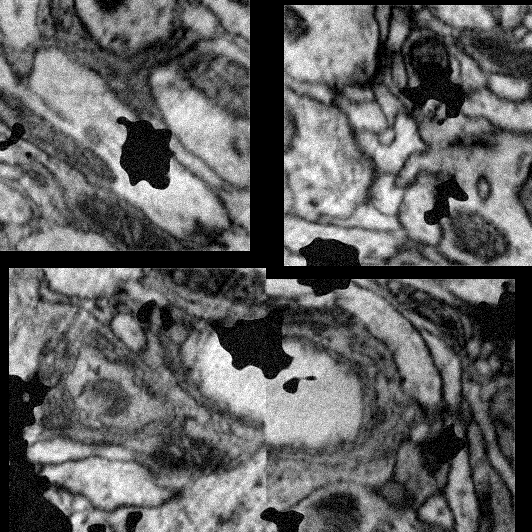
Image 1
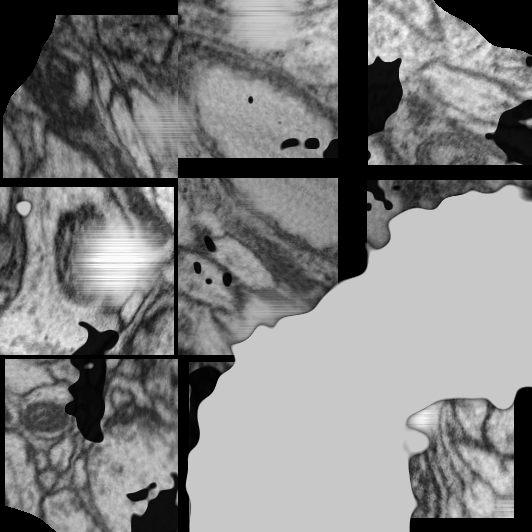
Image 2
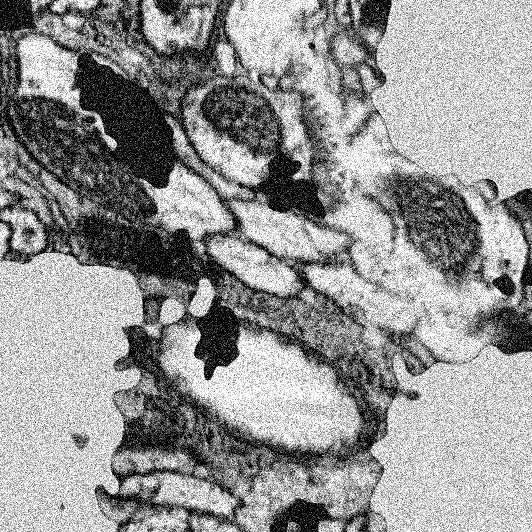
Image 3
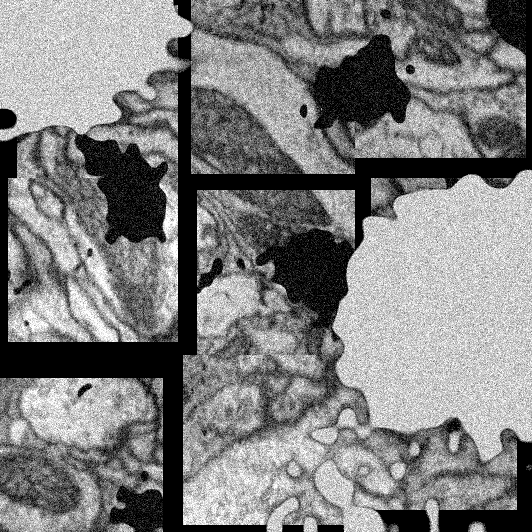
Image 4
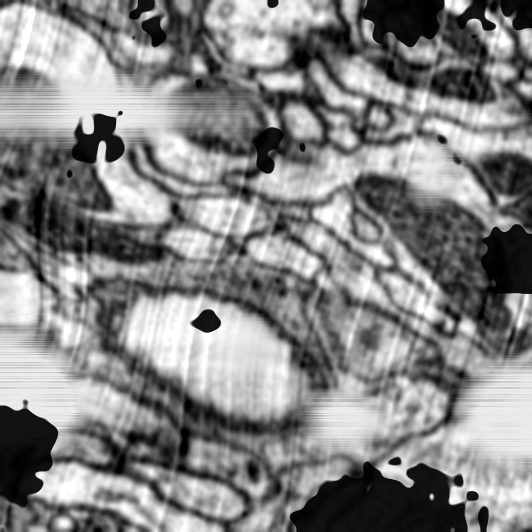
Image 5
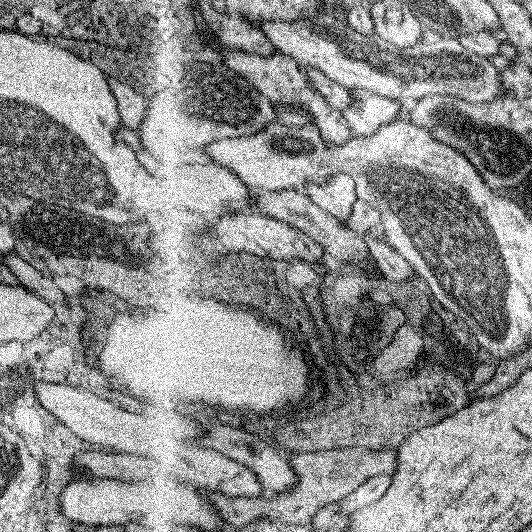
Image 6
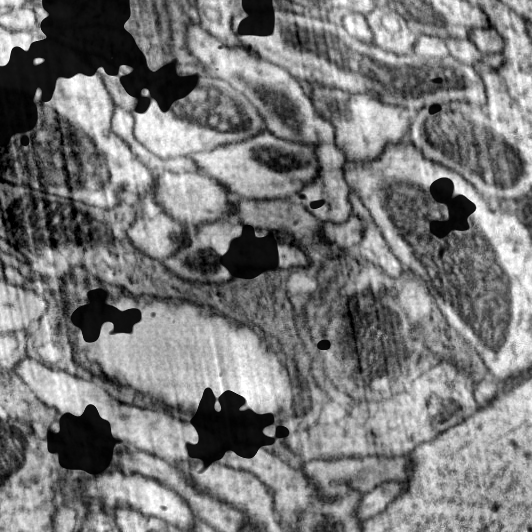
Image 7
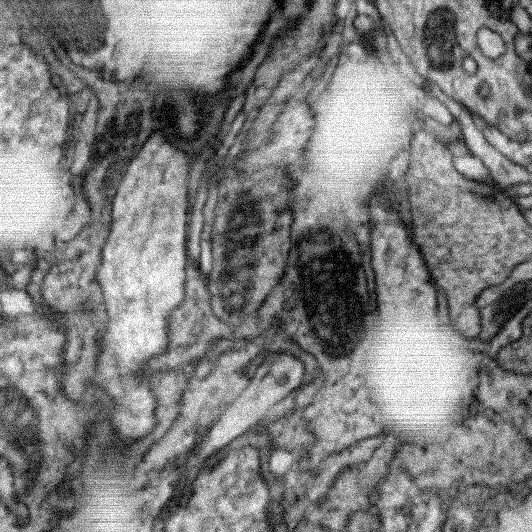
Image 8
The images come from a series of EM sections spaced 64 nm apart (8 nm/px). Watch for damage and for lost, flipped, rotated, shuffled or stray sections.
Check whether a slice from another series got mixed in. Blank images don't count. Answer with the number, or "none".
8

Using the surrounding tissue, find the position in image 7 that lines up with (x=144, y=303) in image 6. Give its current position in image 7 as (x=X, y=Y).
(x=141, y=292)

